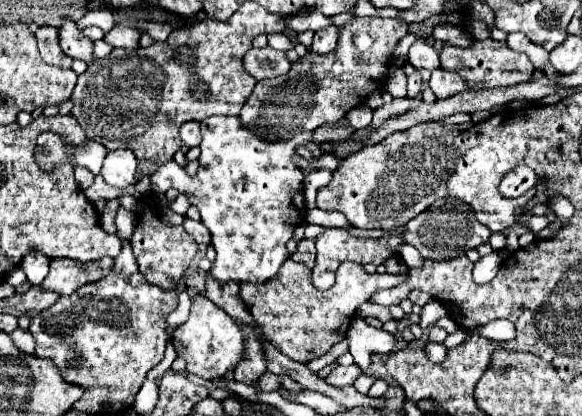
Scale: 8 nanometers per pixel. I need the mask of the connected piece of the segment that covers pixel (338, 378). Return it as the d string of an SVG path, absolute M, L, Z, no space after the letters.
M353 363L351 367L337 367L329 377L327 383L333 387L345 387L345 385L353 385L355 379L359 377L359 367Z

